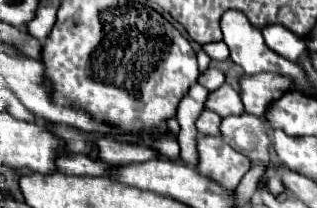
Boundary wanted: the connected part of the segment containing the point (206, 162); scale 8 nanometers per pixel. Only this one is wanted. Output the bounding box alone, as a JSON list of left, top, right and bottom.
[196,136,250,190]

